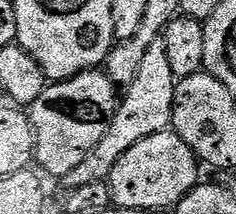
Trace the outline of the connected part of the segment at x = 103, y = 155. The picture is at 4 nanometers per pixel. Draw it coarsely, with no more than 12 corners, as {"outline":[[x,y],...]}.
{"outline":[[164,39],[144,54],[104,139],[64,179],[106,181],[140,139],[174,120]]}

